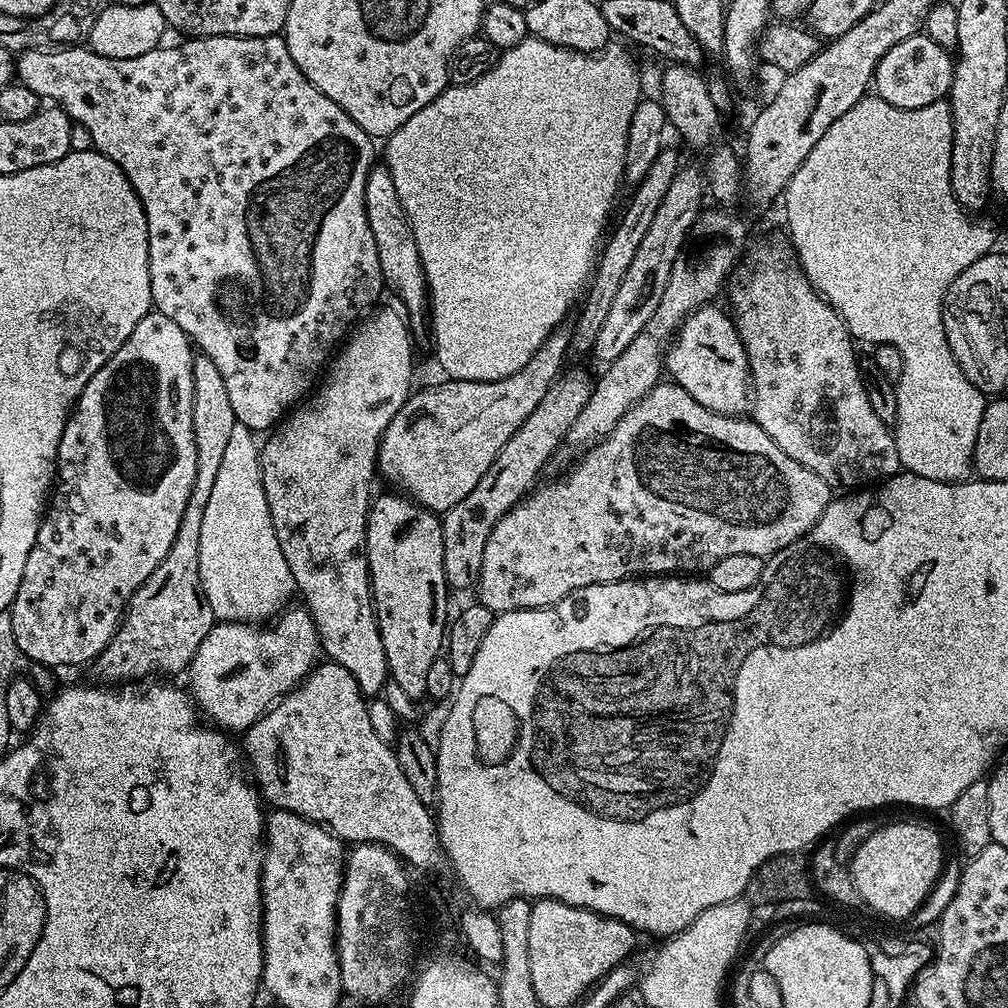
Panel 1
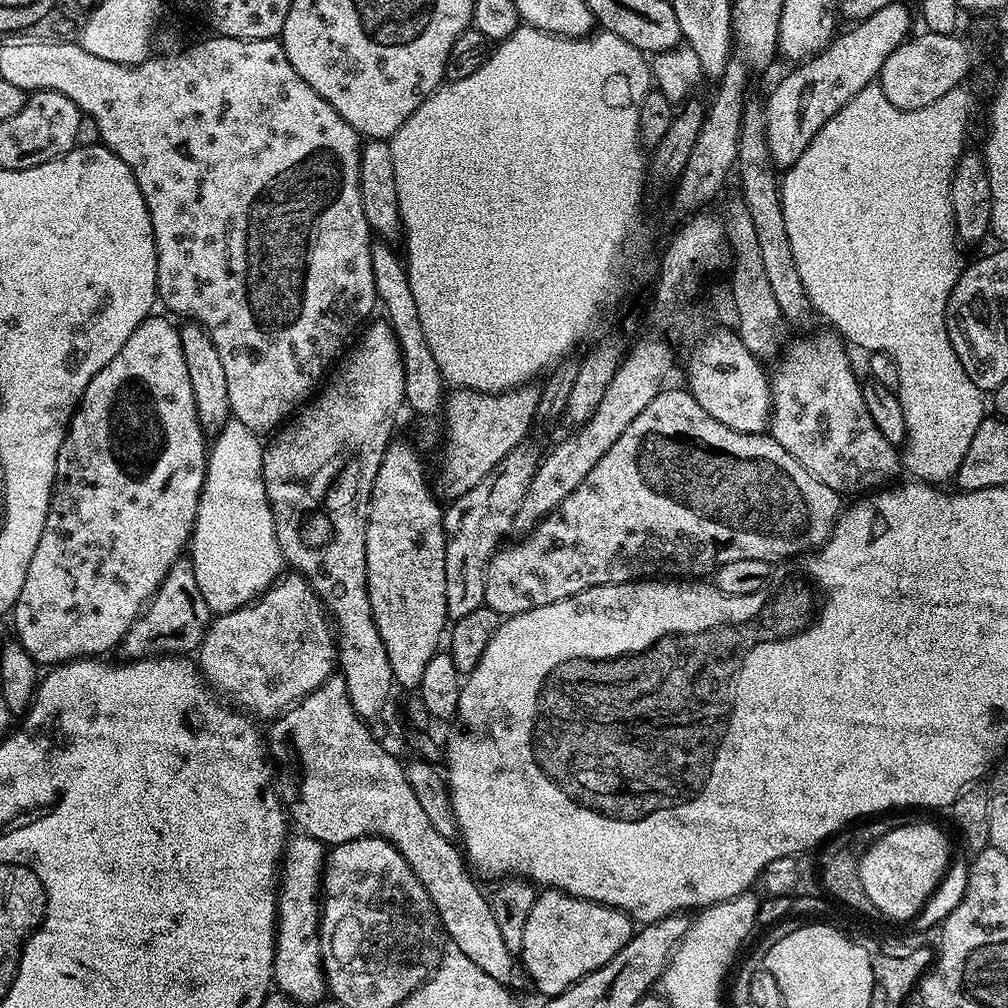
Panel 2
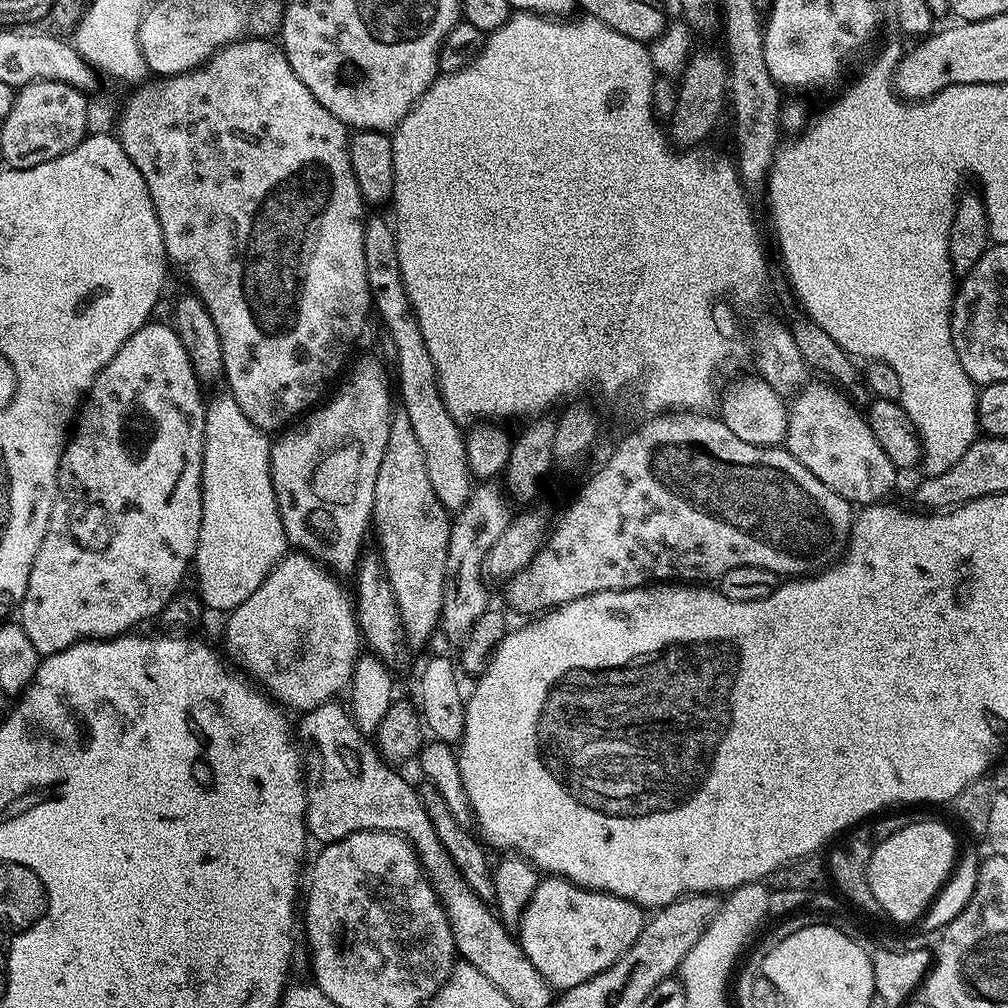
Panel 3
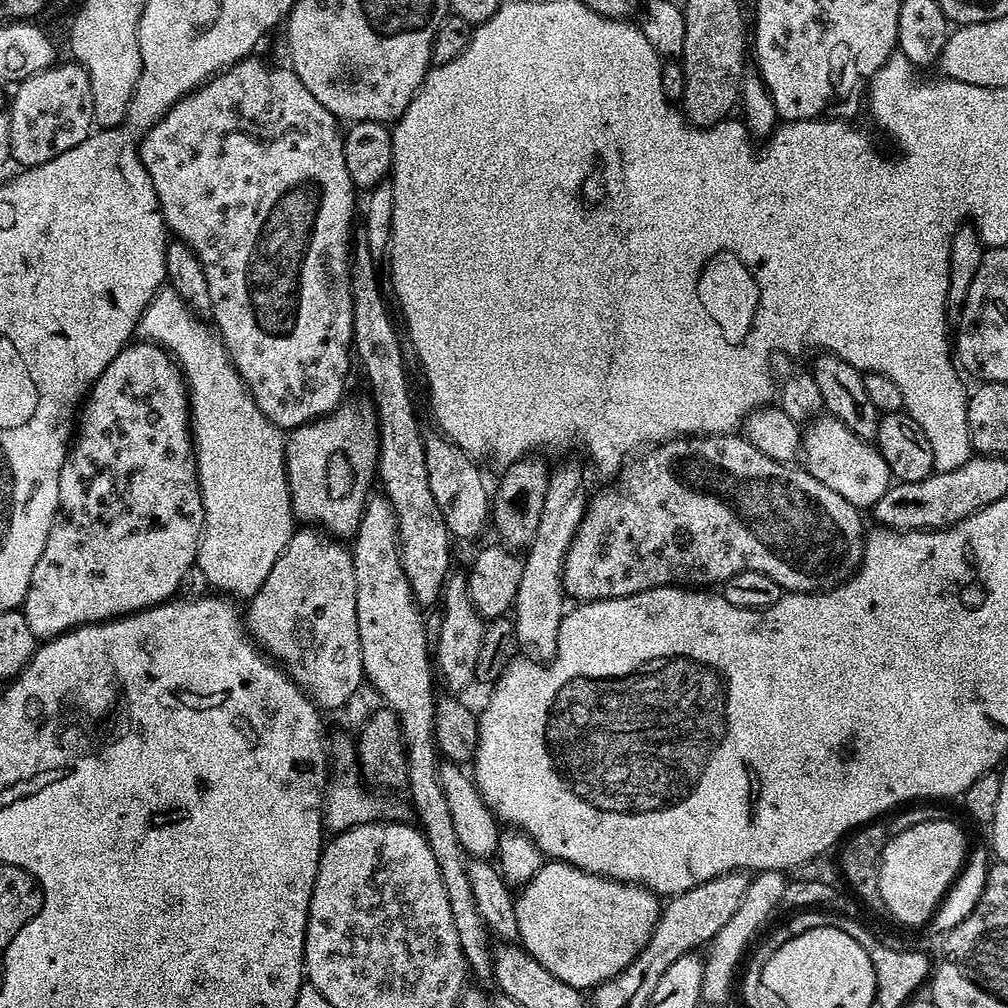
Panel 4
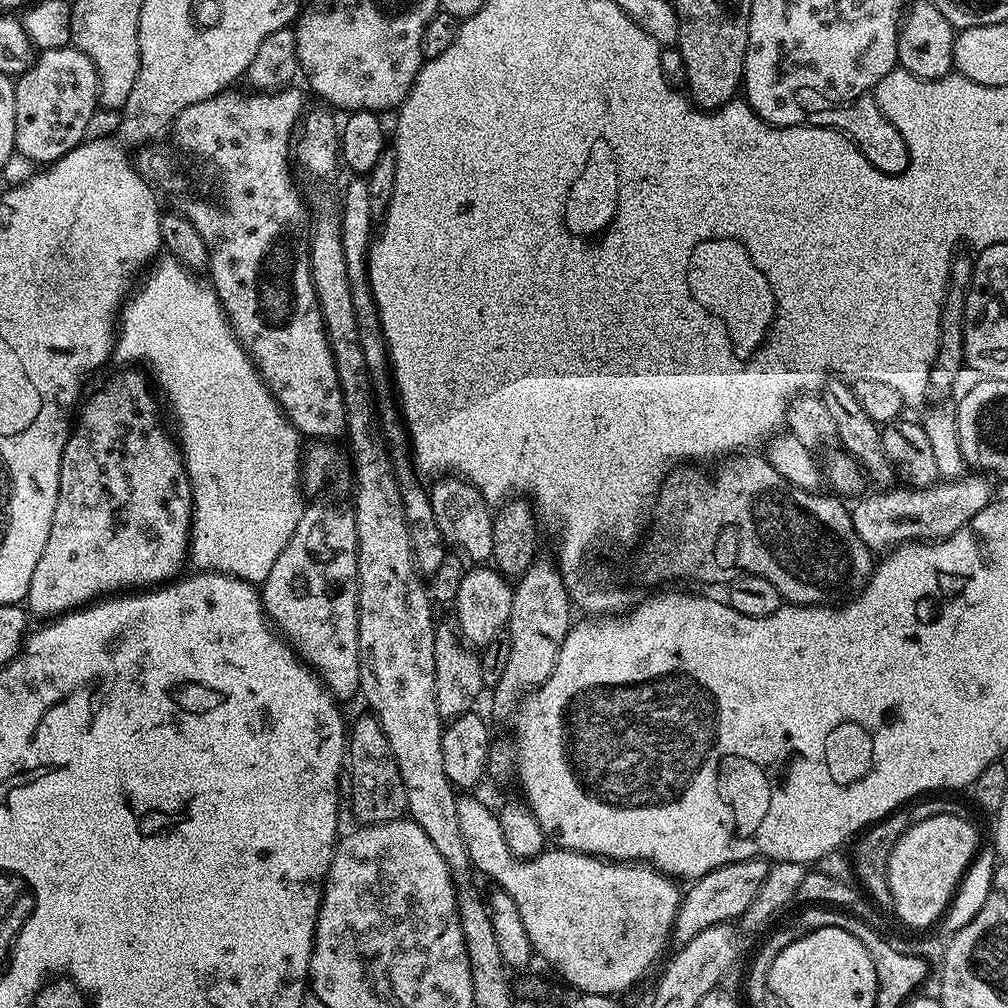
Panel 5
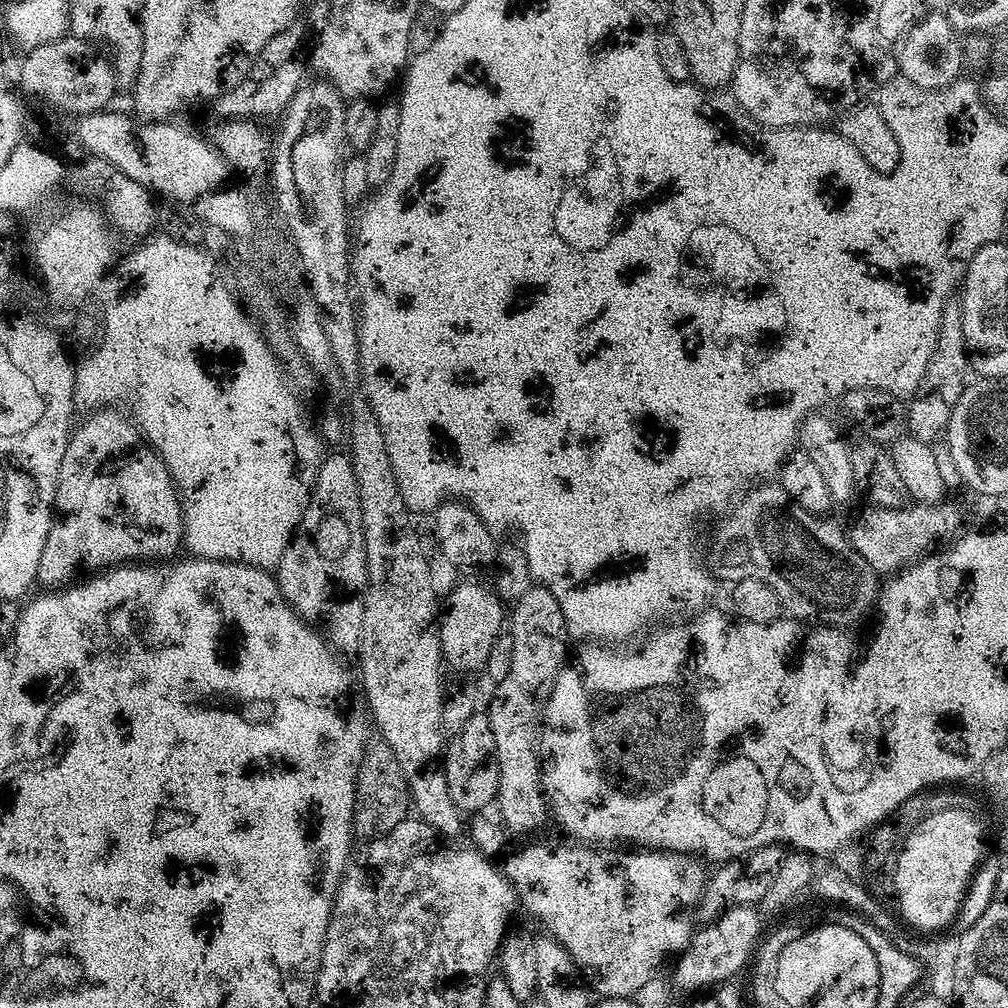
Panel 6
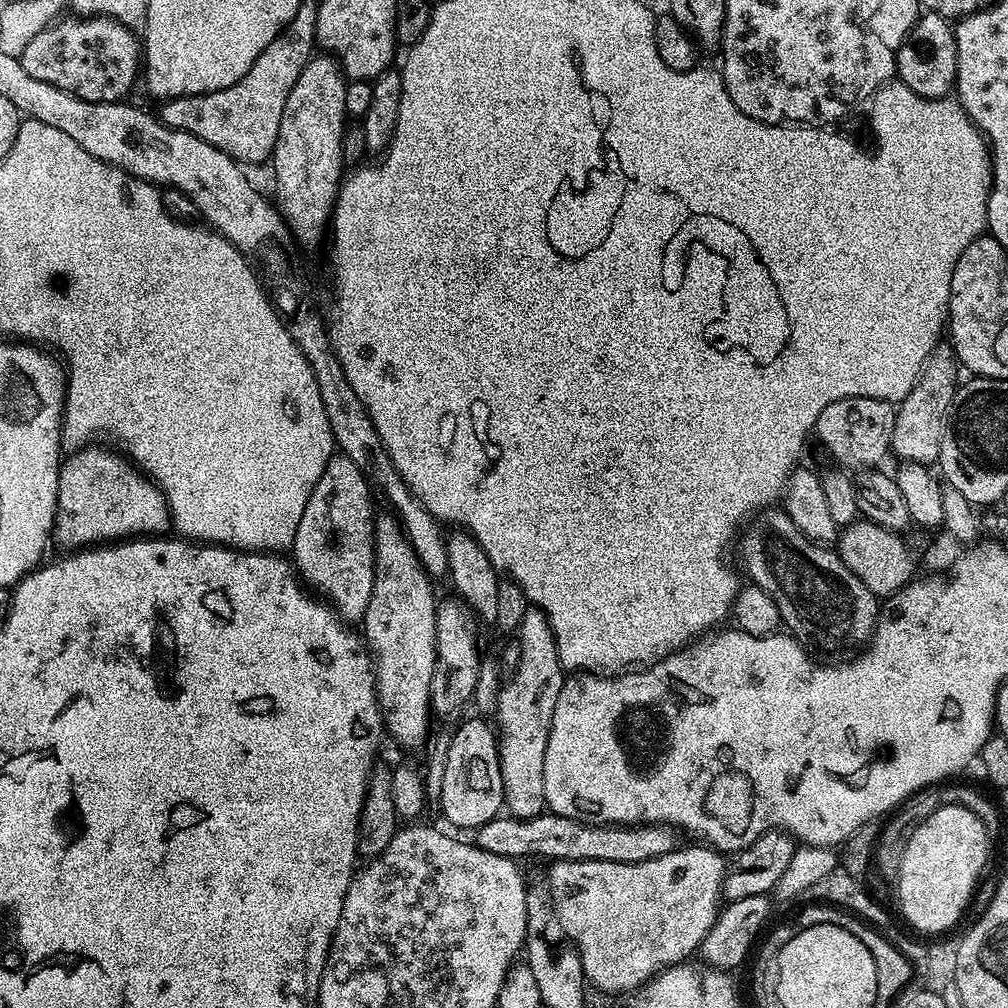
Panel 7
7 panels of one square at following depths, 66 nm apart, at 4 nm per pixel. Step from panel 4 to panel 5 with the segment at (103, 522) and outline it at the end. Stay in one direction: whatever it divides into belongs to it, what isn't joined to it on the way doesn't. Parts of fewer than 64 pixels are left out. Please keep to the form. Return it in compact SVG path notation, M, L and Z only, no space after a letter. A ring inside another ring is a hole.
M128 366L124 372L116 372L92 397L83 401L78 412L78 423L73 427L66 446L62 450L62 466L60 467L60 481L58 482L58 502L54 510L54 518L50 522L50 538L46 538L46 550L42 550L42 558L38 558L38 566L34 566L34 574L30 578L30 590L26 601L26 608L33 617L55 618L66 612L74 612L101 598L113 594L124 594L129 590L147 590L162 584L167 584L181 575L180 567L190 556L190 537L192 535L192 487L188 471L184 465L184 454L173 433L164 429L160 421L162 404L150 383L149 377L143 371Z

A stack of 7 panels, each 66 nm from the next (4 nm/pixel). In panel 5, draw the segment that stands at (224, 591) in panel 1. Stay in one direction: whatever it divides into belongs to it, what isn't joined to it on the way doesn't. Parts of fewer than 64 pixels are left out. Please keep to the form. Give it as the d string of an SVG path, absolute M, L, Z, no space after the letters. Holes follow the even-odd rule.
M175 258L157 259L147 269L146 275L139 281L138 287L131 293L130 298L125 299L124 307L120 310L114 356L115 359L120 359L121 365L124 366L149 364L152 367L152 372L150 371L151 379L162 396L162 391L164 391L165 397L163 396L163 399L166 401L167 411L169 408L172 411L173 418L176 419L174 432L178 437L180 450L184 454L184 465L188 471L190 486L192 487L191 563L196 563L195 567L205 572L222 572L226 576L247 580L249 584L260 586L263 585L265 578L270 574L270 569L273 568L274 562L278 559L278 554L282 554L282 550L286 550L286 542L290 542L294 530L298 530L298 522L302 518L306 507L305 493L302 491L302 447L300 448L302 437L299 430L288 421L284 409L273 398L272 391L264 385L264 380L257 372L252 359L248 357L247 350L240 345L239 338L232 333L232 328L228 325L228 315L224 313L224 307L220 305L220 300L216 297L216 291L212 289L211 283L207 279L200 279L204 278L201 278L195 272L191 272Z

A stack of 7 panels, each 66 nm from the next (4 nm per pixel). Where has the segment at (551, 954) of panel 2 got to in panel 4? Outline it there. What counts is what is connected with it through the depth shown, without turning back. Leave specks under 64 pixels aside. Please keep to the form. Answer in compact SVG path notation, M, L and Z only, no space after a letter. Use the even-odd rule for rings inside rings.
M549 859L541 863L538 874L534 874L534 878L530 878L530 882L523 885L519 892L515 897L516 917L520 927L519 943L524 951L546 966L554 978L581 990L591 990L626 970L646 942L650 942L650 934L656 925L658 897L655 892L639 884L595 876L562 860Z

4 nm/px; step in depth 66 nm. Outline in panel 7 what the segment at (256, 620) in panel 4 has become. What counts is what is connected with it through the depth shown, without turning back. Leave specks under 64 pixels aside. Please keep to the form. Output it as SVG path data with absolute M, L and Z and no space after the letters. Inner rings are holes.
M333 454L310 494L310 502L306 502L306 510L302 510L302 522L298 522L290 549L291 563L301 581L335 608L345 622L363 621L366 606L370 606L377 517L372 512L372 496L370 481L359 466L349 456Z

